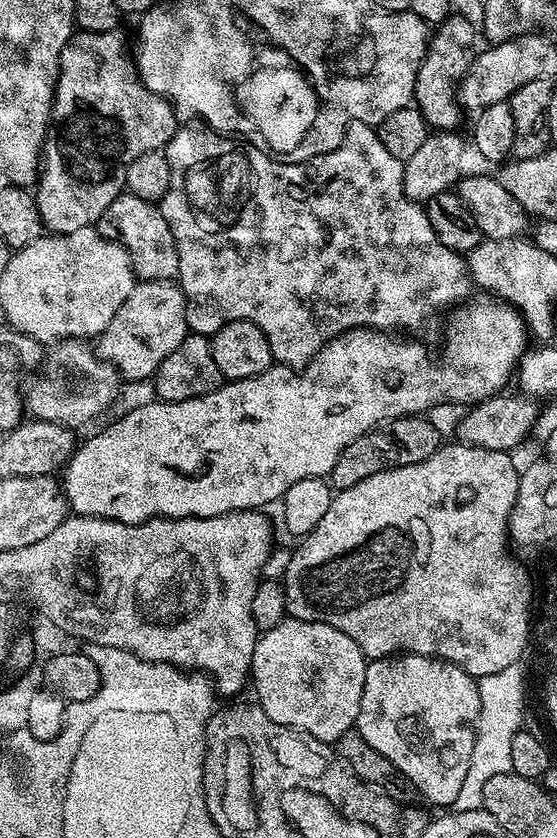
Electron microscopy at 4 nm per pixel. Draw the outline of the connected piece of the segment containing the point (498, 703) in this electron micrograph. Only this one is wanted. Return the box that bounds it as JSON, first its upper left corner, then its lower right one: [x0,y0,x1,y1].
[450,663,524,812]

